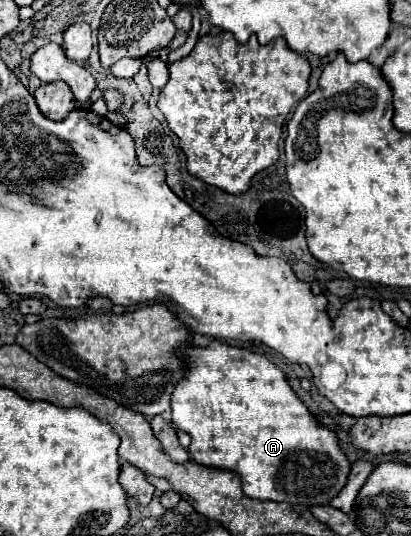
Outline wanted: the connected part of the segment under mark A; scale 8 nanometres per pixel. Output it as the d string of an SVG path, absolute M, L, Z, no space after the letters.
M212 341L210 347L186 347L186 349L182 349L182 353L186 353L186 357L188 357L190 373L194 375L194 379L182 379L176 385L176 389L172 393L172 423L192 437L188 451L192 453L196 463L206 465L206 467L216 467L216 469L230 469L230 471L238 473L242 479L242 489L244 489L246 497L260 499L260 501L286 501L286 503L296 503L296 505L306 505L306 507L328 505L344 489L348 475L350 475L350 461L348 461L346 453L342 451L342 447L338 445L338 435L330 427L322 425L318 421L318 417L298 399L298 395L288 385L282 369L278 369L274 363L270 363L264 355L258 355L248 349L232 347L222 341Z

